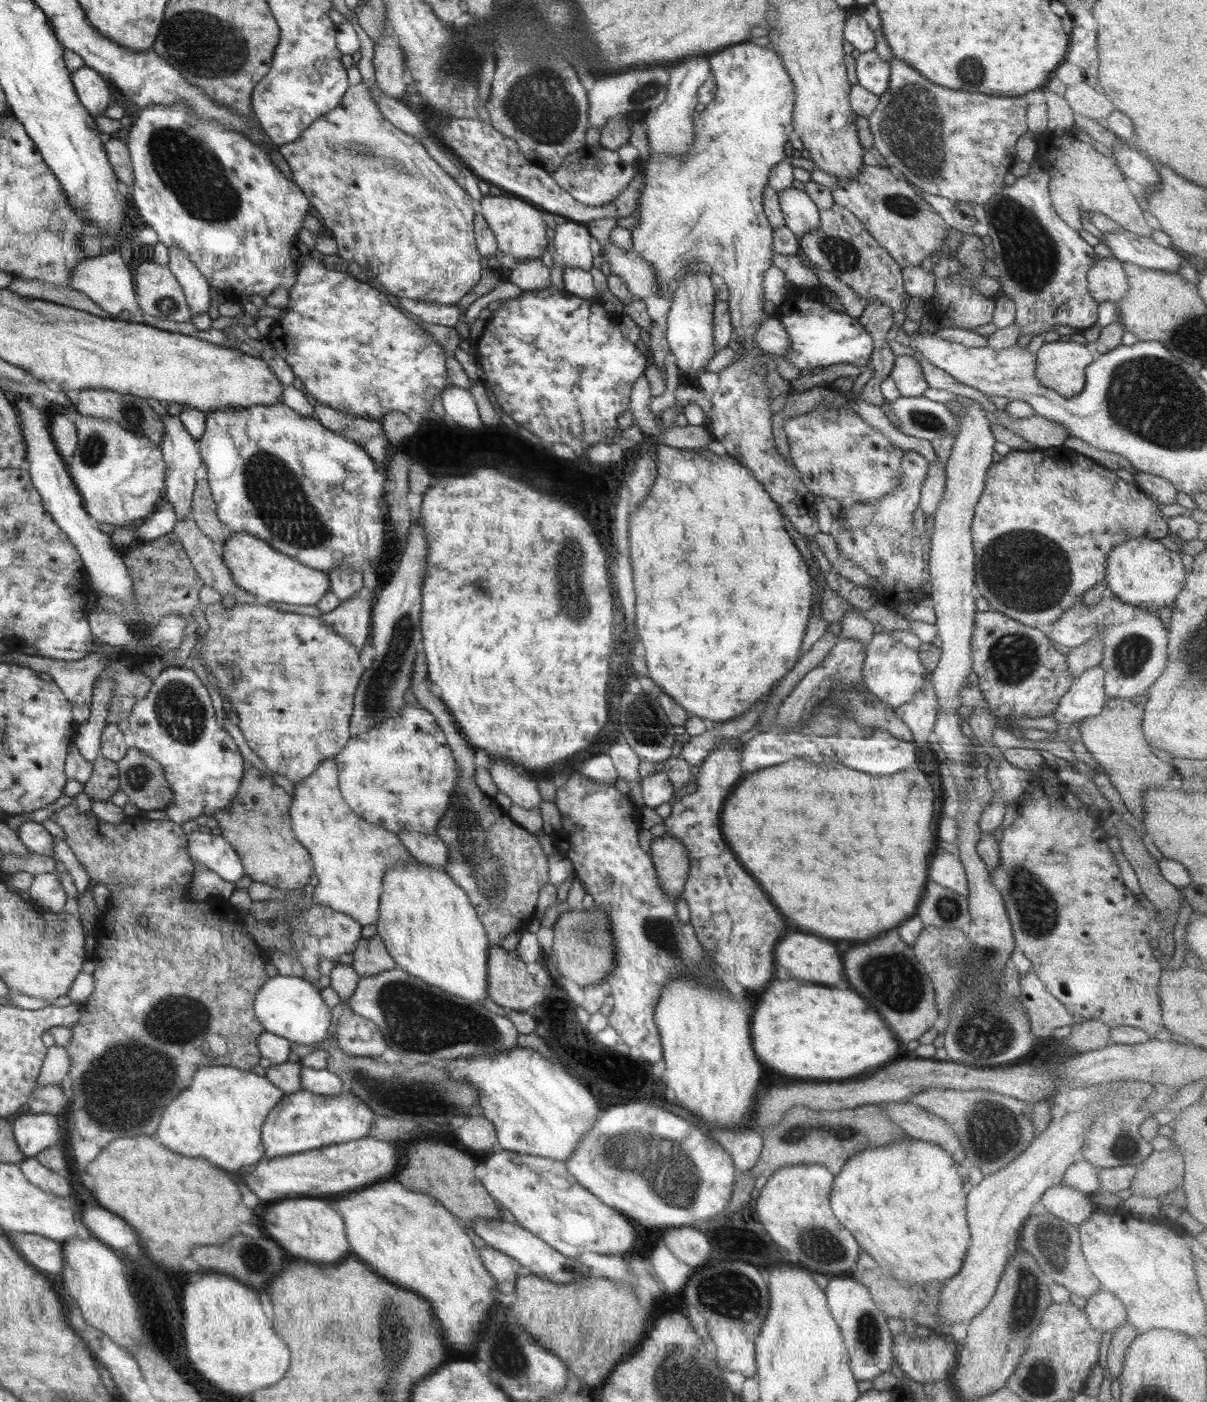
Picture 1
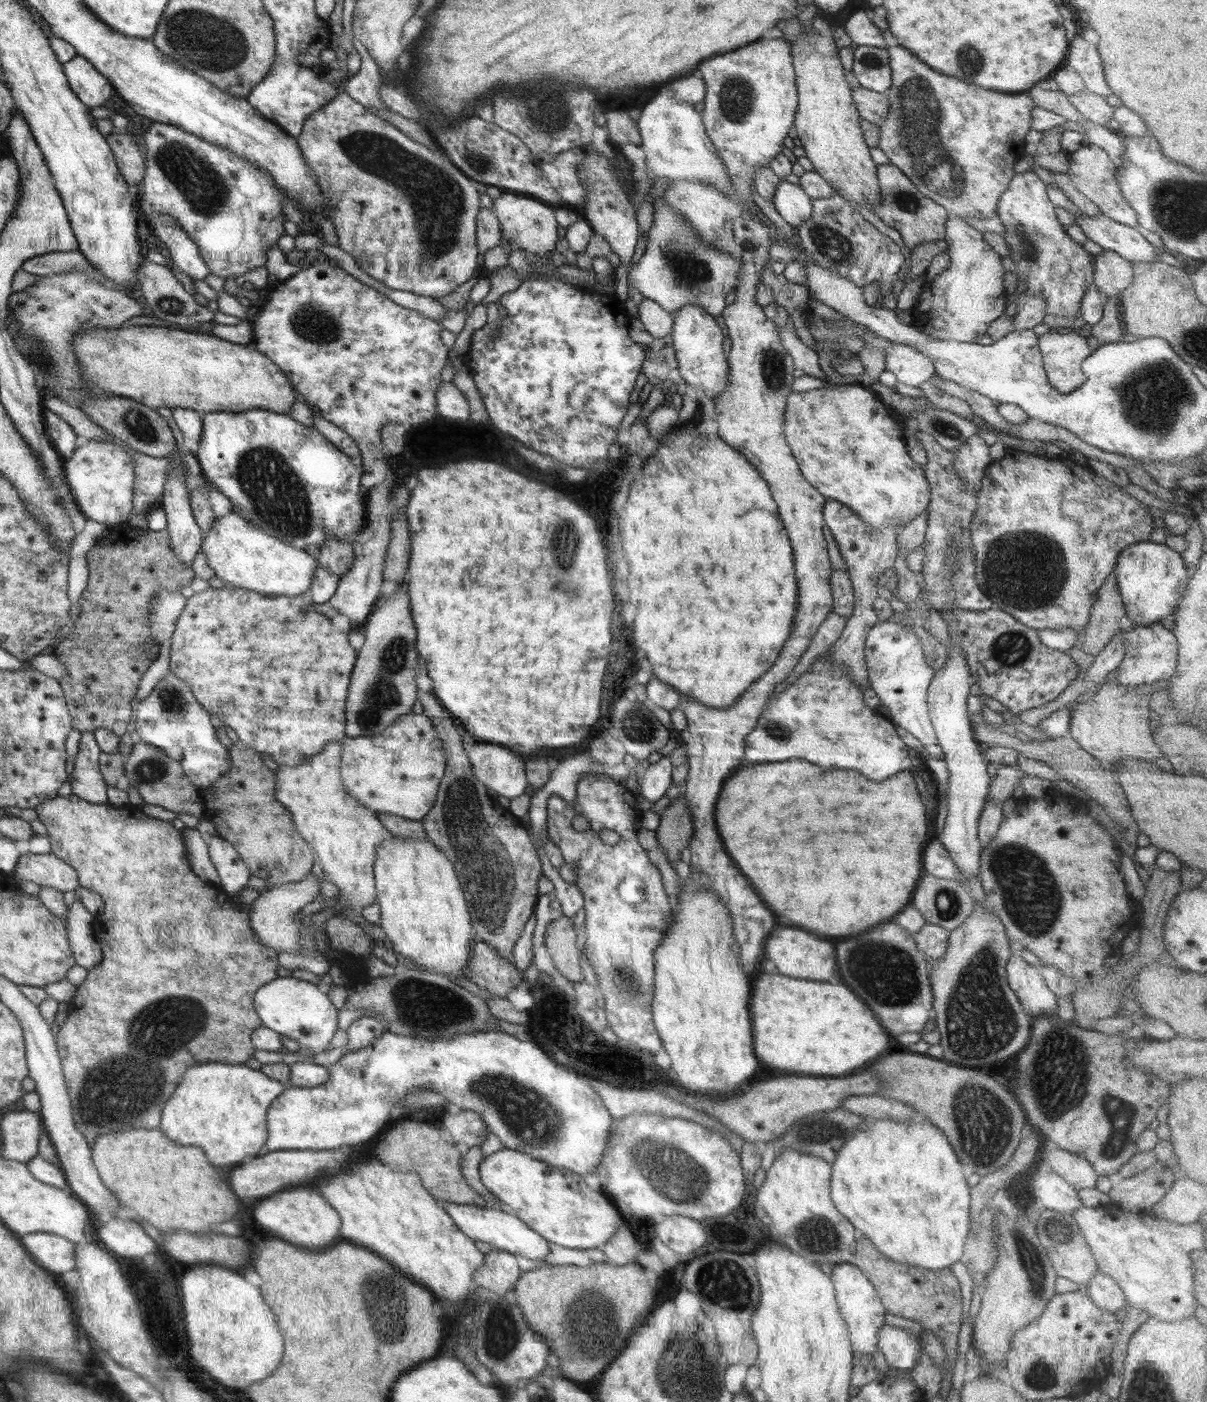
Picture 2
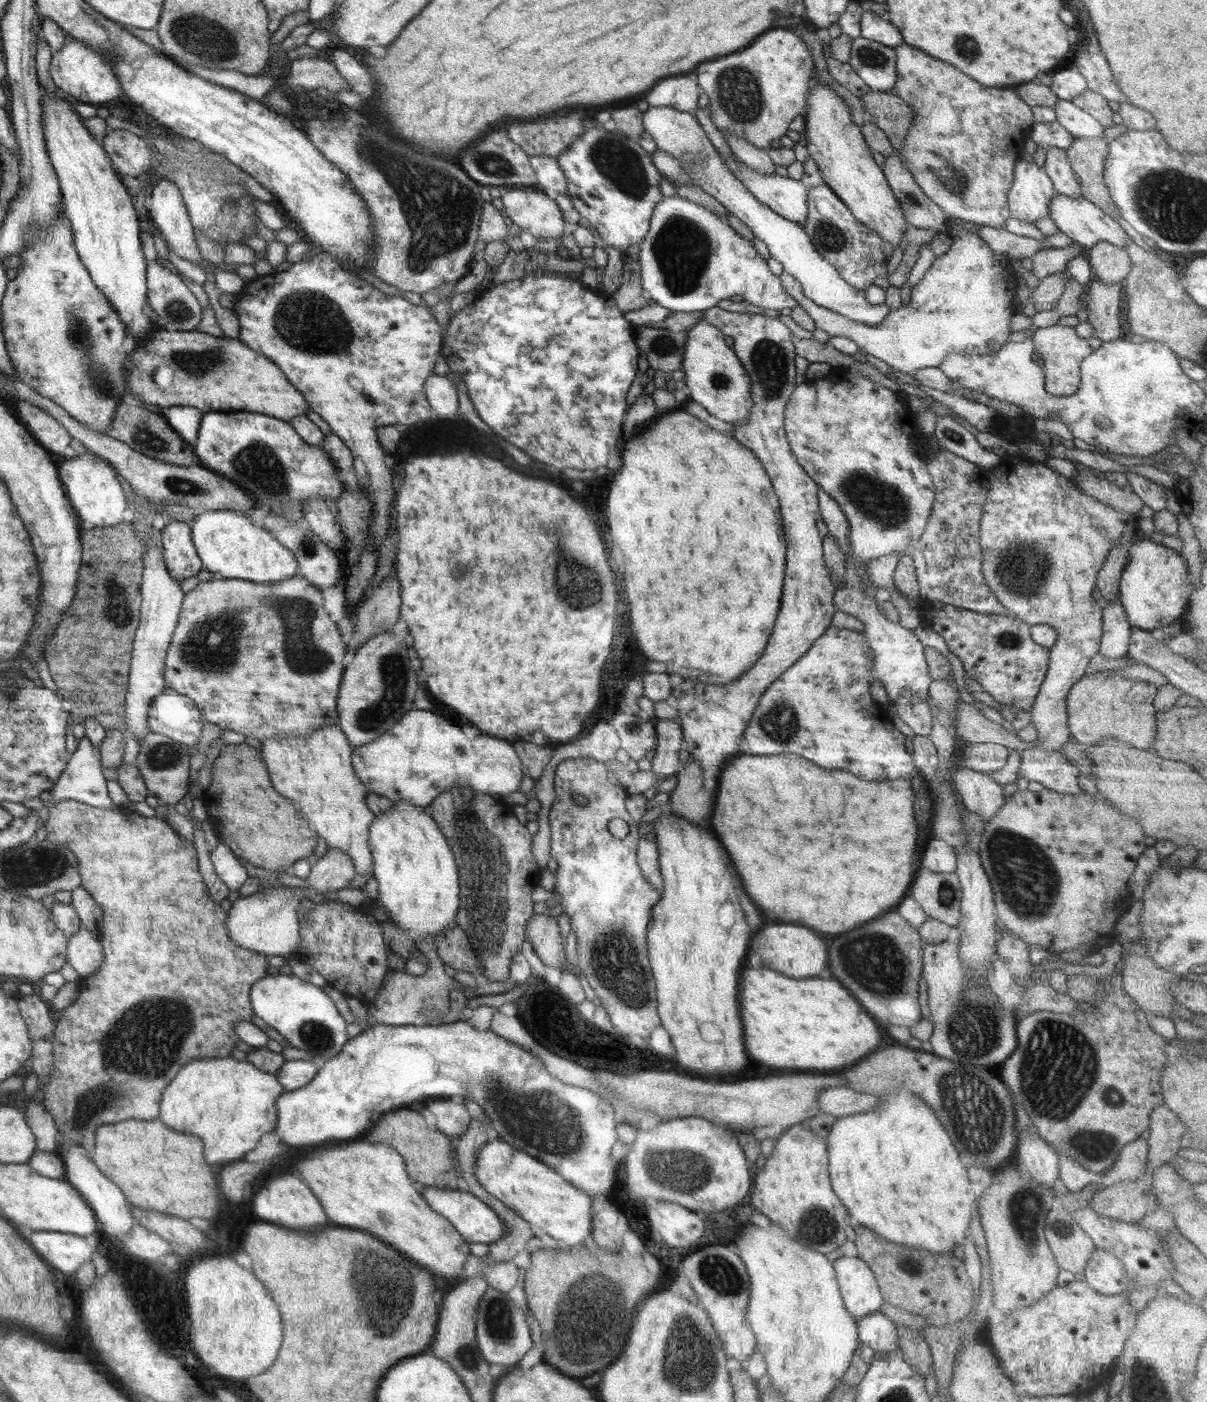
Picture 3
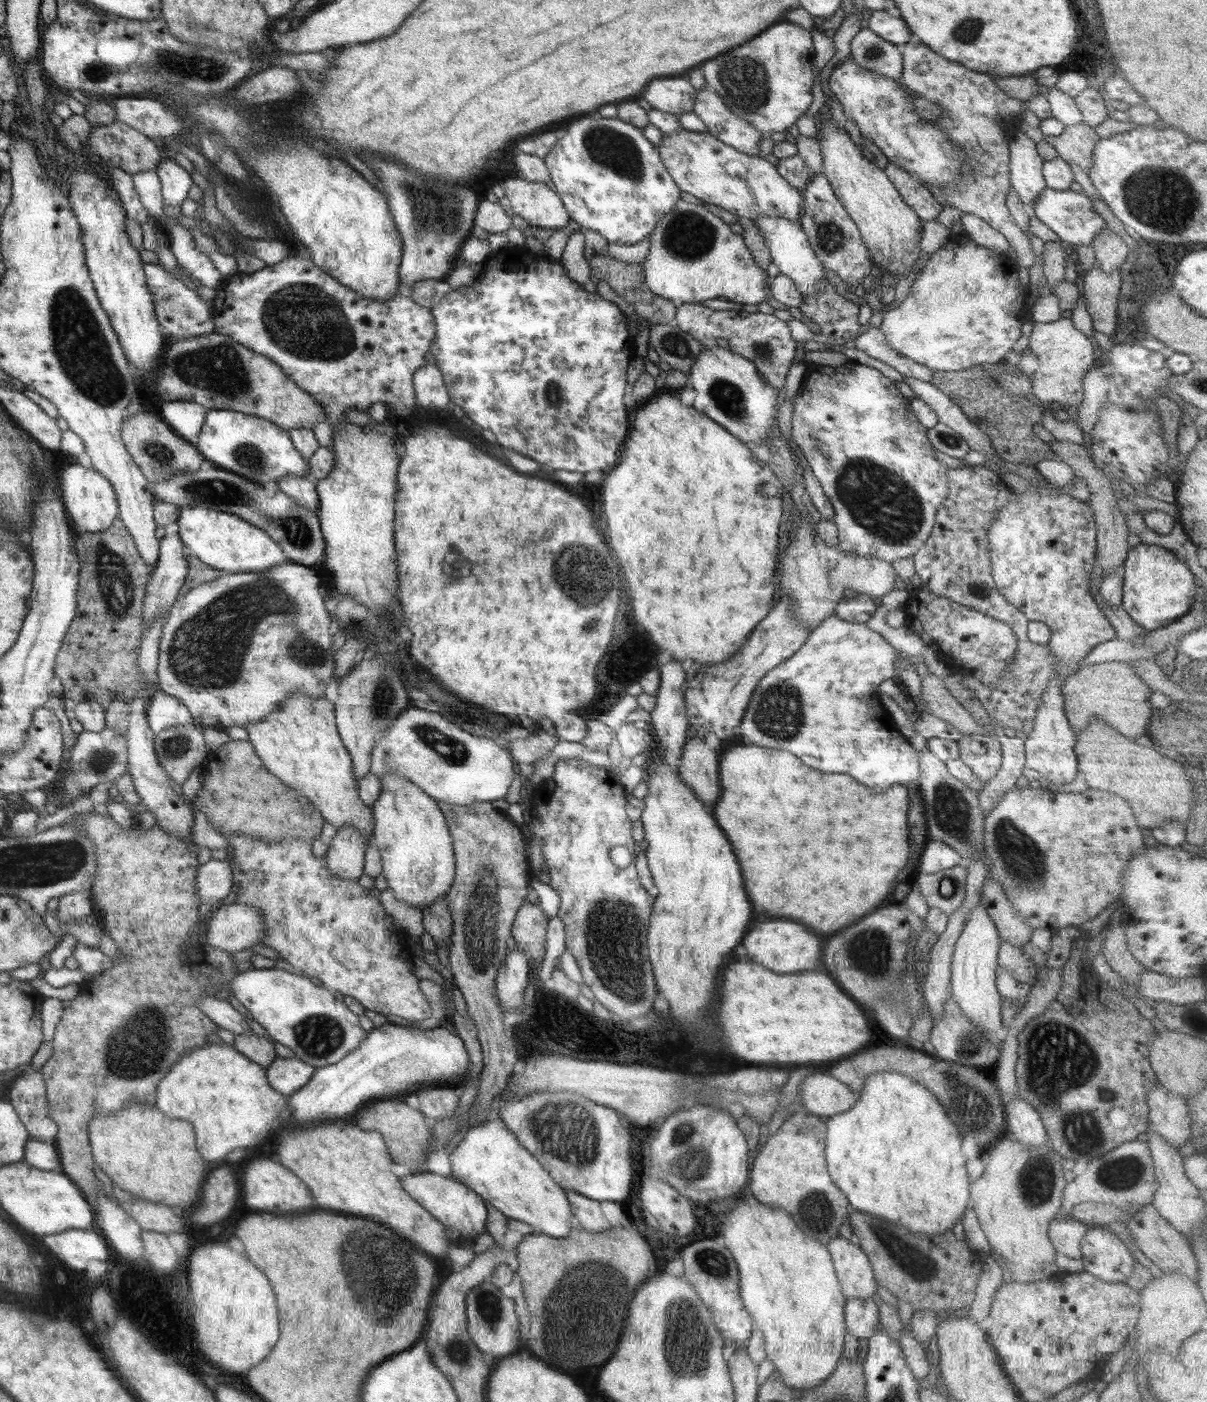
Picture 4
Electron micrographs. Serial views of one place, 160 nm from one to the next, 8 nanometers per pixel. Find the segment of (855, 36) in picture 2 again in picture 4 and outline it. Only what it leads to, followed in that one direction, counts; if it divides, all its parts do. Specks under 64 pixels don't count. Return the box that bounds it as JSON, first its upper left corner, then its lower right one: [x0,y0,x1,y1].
[867,10,911,45]

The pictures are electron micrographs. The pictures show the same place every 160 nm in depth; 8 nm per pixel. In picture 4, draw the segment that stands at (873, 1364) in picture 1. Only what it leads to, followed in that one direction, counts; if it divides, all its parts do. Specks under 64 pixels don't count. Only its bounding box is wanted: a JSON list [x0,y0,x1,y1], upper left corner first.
[827,1235,877,1299]

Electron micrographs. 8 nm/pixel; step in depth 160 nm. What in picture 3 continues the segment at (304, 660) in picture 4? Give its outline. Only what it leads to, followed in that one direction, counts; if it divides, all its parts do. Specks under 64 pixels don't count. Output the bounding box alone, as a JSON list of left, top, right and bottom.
[165,575,346,742]

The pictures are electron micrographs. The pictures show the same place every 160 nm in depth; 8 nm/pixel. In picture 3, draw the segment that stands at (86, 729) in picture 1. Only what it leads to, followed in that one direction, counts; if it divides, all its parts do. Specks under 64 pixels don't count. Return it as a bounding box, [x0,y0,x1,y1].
[44,737,118,808]

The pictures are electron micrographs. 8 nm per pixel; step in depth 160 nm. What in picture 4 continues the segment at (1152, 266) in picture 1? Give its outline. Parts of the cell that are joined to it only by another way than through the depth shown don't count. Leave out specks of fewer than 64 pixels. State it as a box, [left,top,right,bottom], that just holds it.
[1030,188,1108,246]

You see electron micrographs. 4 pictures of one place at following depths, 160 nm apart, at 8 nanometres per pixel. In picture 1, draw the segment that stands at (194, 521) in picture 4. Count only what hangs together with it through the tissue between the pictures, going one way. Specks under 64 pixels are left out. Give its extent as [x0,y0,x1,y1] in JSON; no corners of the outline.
[219,534,331,607]

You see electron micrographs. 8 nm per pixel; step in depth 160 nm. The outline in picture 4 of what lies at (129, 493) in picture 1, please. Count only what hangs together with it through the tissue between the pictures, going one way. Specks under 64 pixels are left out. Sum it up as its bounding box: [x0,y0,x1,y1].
[58,464,120,535]

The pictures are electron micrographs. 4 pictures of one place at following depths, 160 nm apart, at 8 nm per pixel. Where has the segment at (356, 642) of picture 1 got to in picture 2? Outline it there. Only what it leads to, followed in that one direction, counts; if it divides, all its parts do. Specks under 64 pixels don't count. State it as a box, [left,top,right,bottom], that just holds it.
[329,465,394,629]

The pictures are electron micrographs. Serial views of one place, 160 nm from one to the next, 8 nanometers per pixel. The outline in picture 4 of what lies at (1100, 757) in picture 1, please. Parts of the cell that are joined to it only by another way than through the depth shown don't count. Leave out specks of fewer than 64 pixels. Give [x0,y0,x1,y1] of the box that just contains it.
[1061,661,1155,740]

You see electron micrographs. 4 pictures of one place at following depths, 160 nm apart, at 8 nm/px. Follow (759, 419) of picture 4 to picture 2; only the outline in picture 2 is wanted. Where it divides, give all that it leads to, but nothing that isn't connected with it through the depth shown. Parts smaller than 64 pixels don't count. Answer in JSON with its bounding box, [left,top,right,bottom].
[670,304,729,401]

